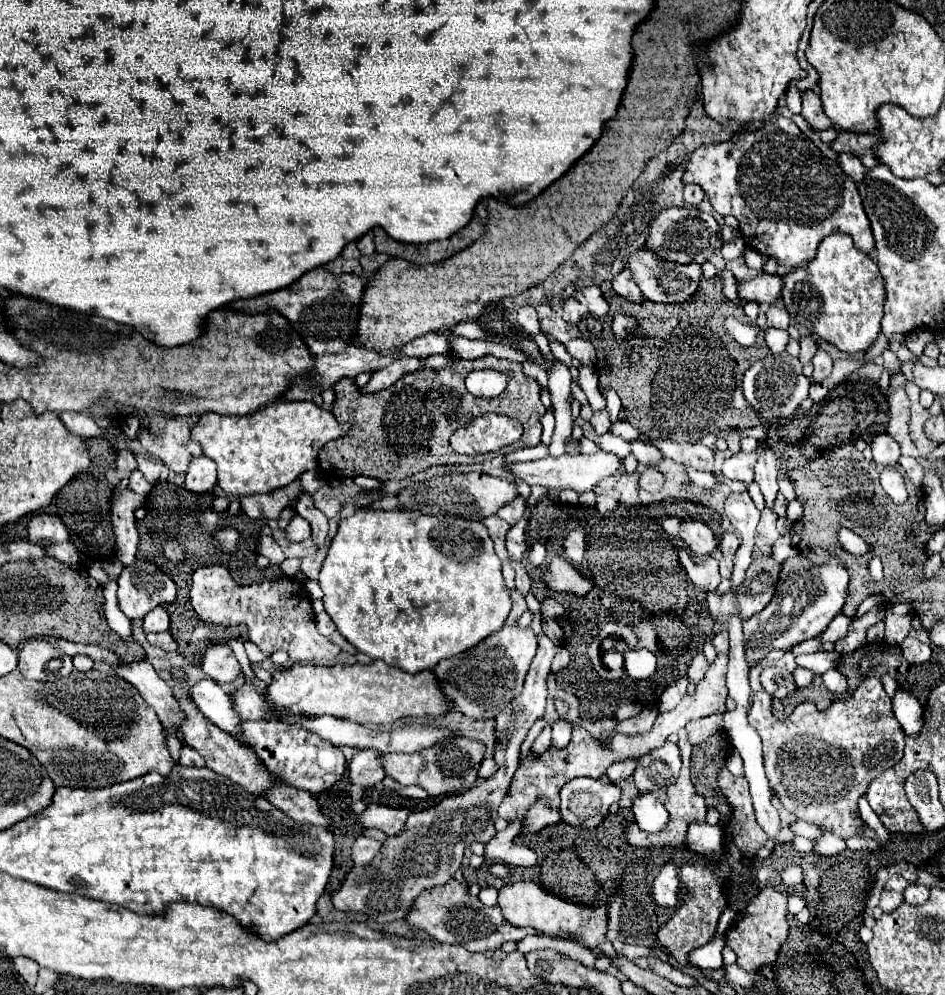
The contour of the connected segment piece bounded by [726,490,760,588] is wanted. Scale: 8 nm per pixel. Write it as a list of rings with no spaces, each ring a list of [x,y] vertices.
[[[744,490],[744,492],[734,492],[726,498],[726,516],[742,536],[742,544],[736,552],[734,572],[732,572],[732,588],[736,588],[744,580],[744,572],[752,562],[754,536],[756,536],[756,524],[760,520],[760,512],[754,500],[750,498],[750,494]]]

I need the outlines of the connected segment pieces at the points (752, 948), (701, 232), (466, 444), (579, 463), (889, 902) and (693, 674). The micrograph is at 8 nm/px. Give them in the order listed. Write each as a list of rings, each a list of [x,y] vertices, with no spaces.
[[[766,888],[756,898],[752,898],[752,904],[748,904],[744,908],[744,912],[740,912],[736,916],[734,924],[726,932],[726,944],[736,952],[736,956],[738,956],[736,964],[742,970],[746,970],[750,974],[758,974],[762,970],[762,966],[776,962],[778,950],[784,944],[786,934],[788,934],[786,914],[788,914],[786,896],[782,892],[778,892],[776,888]]]
[[[670,206],[670,208],[660,210],[656,220],[652,222],[646,246],[656,250],[662,258],[672,260],[672,262],[680,262],[680,264],[698,262],[698,264],[702,264],[714,252],[716,242],[718,242],[718,232],[720,232],[720,226],[712,214],[700,212],[694,206],[688,206],[688,208]]]
[[[484,414],[458,428],[450,438],[450,446],[460,454],[476,456],[486,454],[490,450],[494,452],[496,448],[520,440],[522,432],[522,424],[514,418],[500,414]]]
[[[600,450],[594,456],[582,456],[582,454],[570,456],[570,454],[566,454],[566,456],[560,456],[560,458],[546,456],[542,460],[534,460],[534,462],[516,462],[512,466],[512,474],[526,480],[528,484],[540,484],[540,486],[556,488],[556,490],[574,490],[574,492],[582,494],[582,492],[594,490],[598,480],[602,480],[606,476],[612,476],[614,472],[618,472],[618,468],[622,464],[624,464],[624,458],[620,458],[612,452]]]
[[[884,890],[884,892],[882,892],[882,898],[880,898],[880,908],[882,908],[882,912],[890,914],[890,912],[894,912],[896,906],[900,906],[902,902],[904,902],[904,896],[902,896],[900,892],[888,892],[888,890]]]
[[[700,652],[698,656],[694,656],[694,660],[692,660],[690,668],[688,668],[688,680],[690,680],[690,682],[694,682],[694,684],[696,684],[696,682],[700,682],[700,680],[704,678],[706,670],[708,670],[708,662],[706,662],[704,654]]]

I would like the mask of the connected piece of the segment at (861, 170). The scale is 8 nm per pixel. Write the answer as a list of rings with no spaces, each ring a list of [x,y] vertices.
[[[838,154],[836,162],[844,170],[844,174],[848,174],[854,182],[860,182],[864,178],[864,174],[866,174],[866,168],[862,166],[862,162],[852,154]]]

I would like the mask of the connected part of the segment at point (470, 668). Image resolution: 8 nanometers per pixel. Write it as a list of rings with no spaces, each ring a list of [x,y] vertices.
[[[503,626],[498,632],[482,640],[478,646],[442,660],[434,674],[442,682],[442,690],[454,702],[454,706],[468,718],[488,720],[500,712],[500,702],[510,702],[520,694],[528,666],[536,654],[536,634],[532,628]]]

